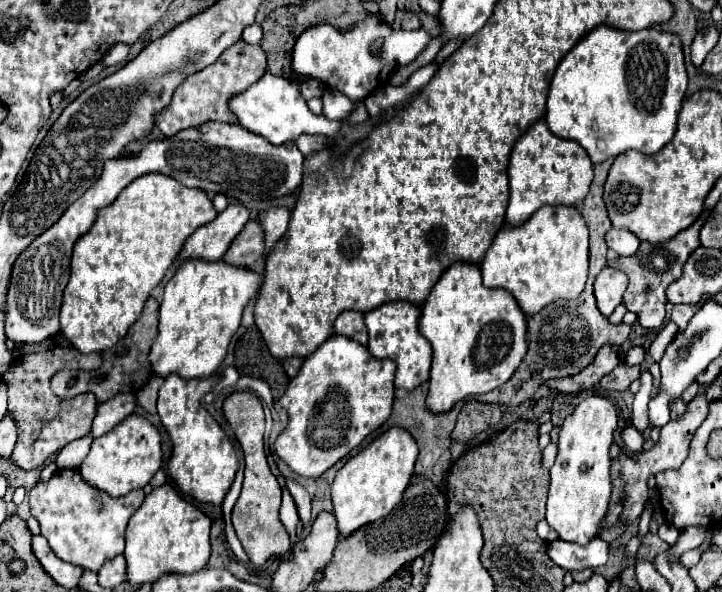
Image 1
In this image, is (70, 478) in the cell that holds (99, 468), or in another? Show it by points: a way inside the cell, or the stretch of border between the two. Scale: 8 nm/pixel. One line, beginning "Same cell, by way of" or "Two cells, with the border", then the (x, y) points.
Two cells, with the border (78, 470), (85, 484), (94, 489), (104, 491), (105, 494), (109, 495), (109, 498), (125, 497), (128, 493), (143, 489)

